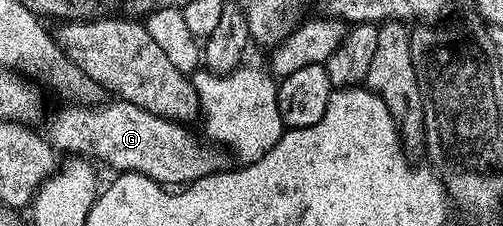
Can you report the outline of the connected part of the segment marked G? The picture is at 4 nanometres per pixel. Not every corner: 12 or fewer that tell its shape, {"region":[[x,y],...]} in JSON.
{"region":[[132,102],[66,105],[45,136],[182,187],[225,170],[229,154]]}

